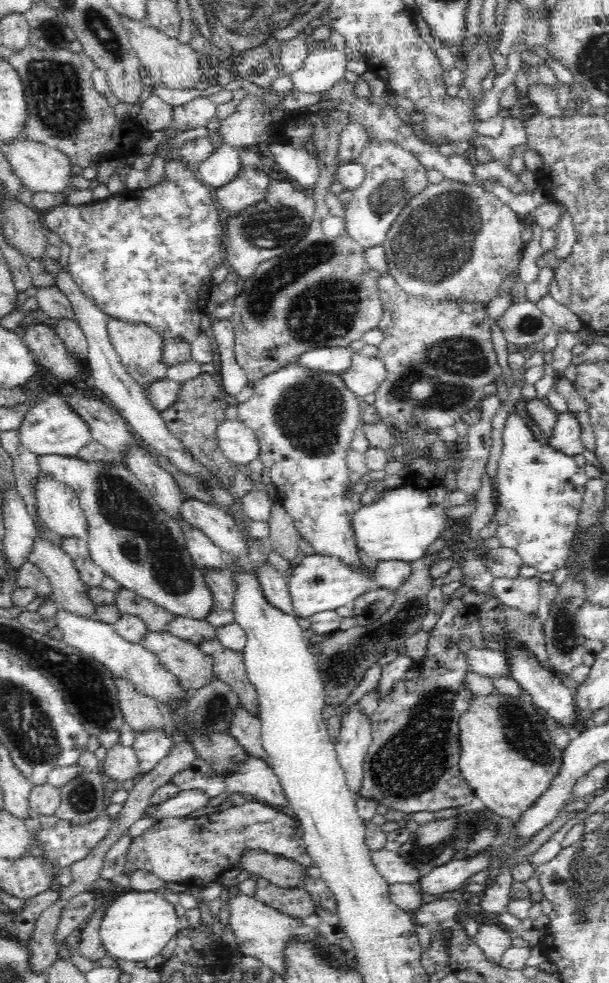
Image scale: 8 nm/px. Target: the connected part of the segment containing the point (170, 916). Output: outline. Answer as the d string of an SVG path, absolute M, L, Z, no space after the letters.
M130 890L116 897L101 916L99 938L107 954L117 962L145 962L158 956L162 948L180 930L180 909L166 899L166 891L140 892Z

